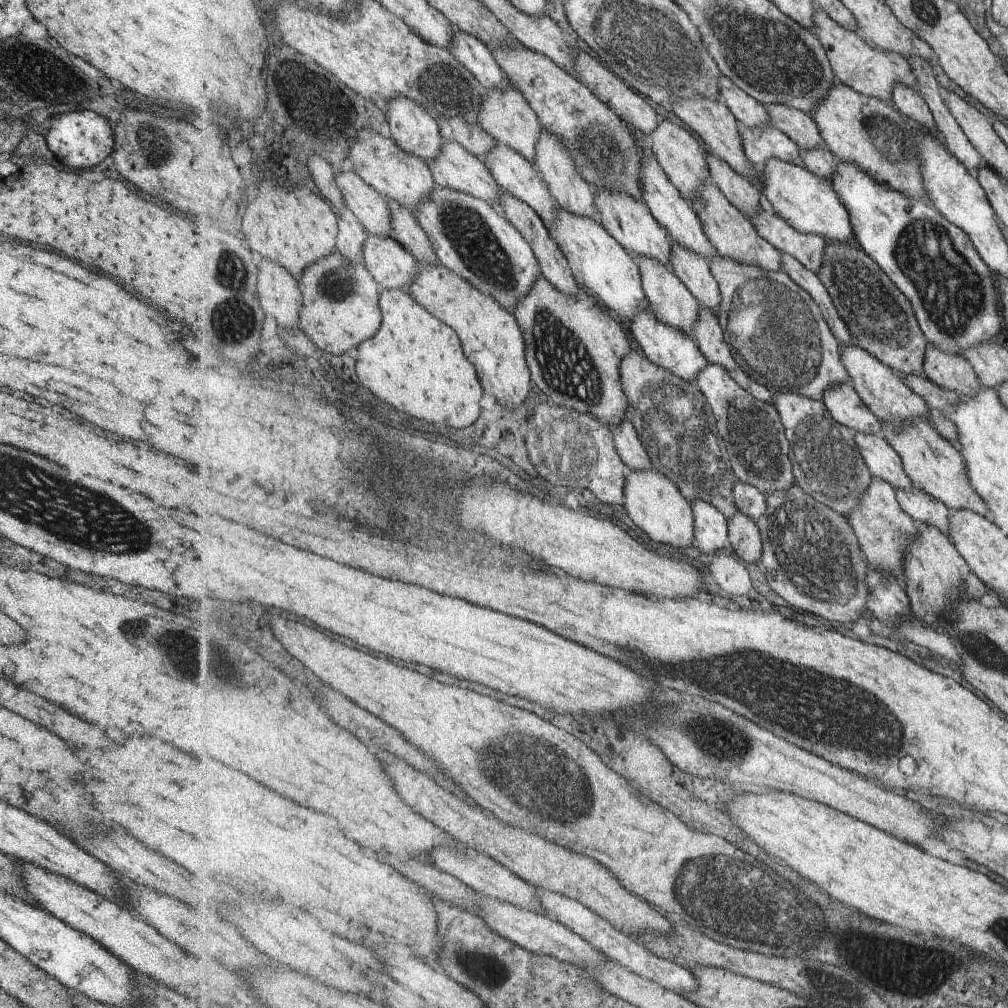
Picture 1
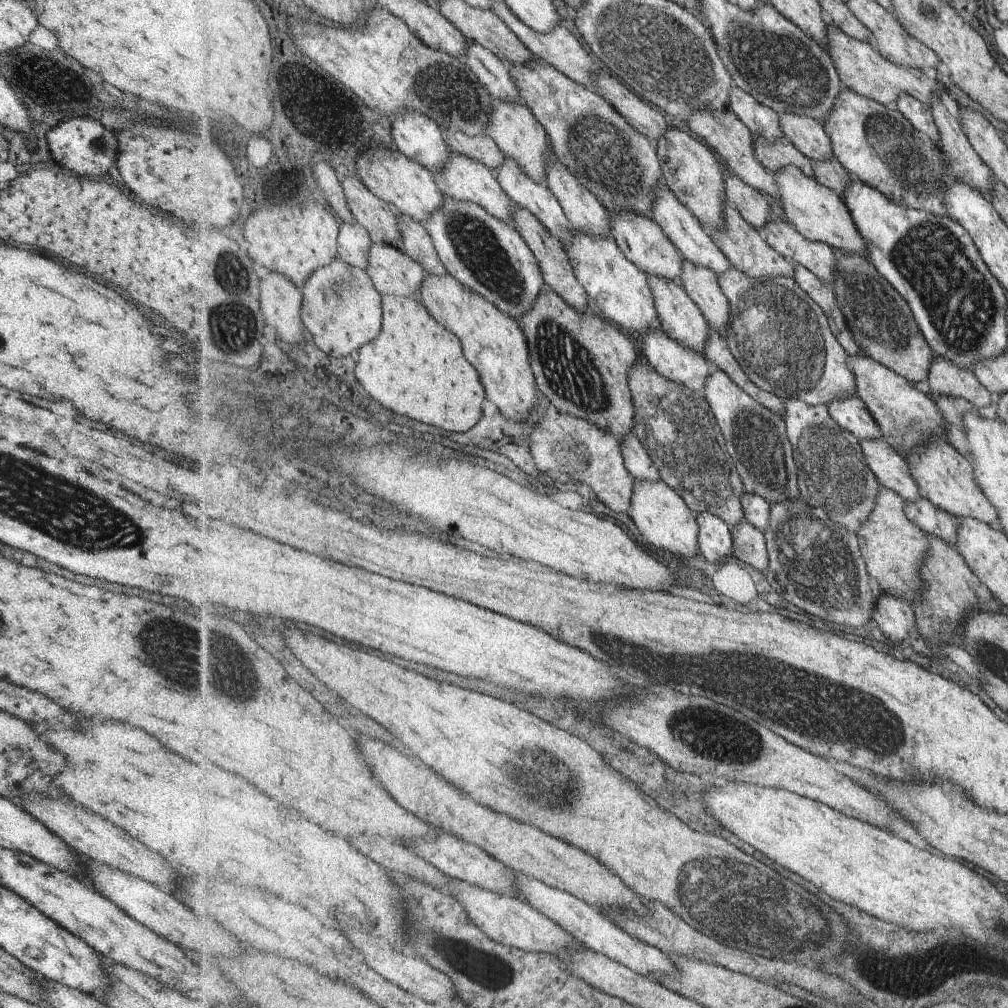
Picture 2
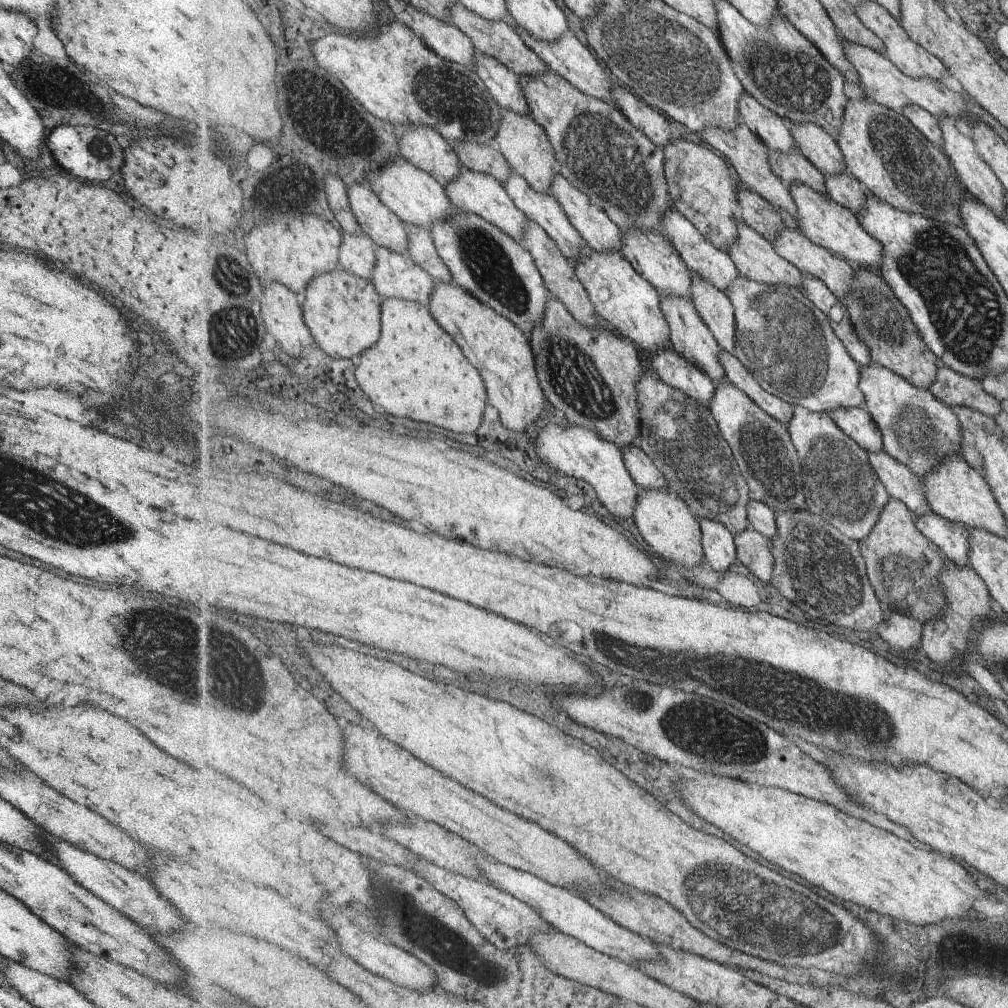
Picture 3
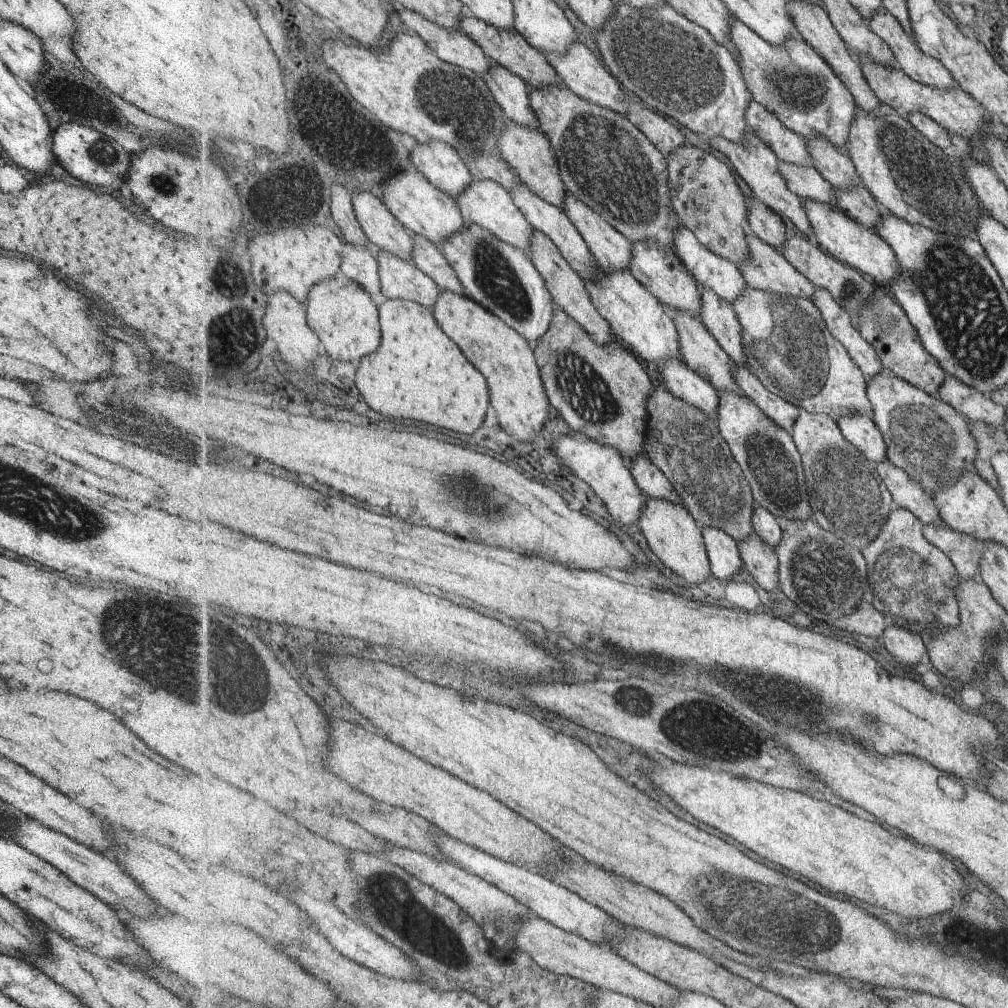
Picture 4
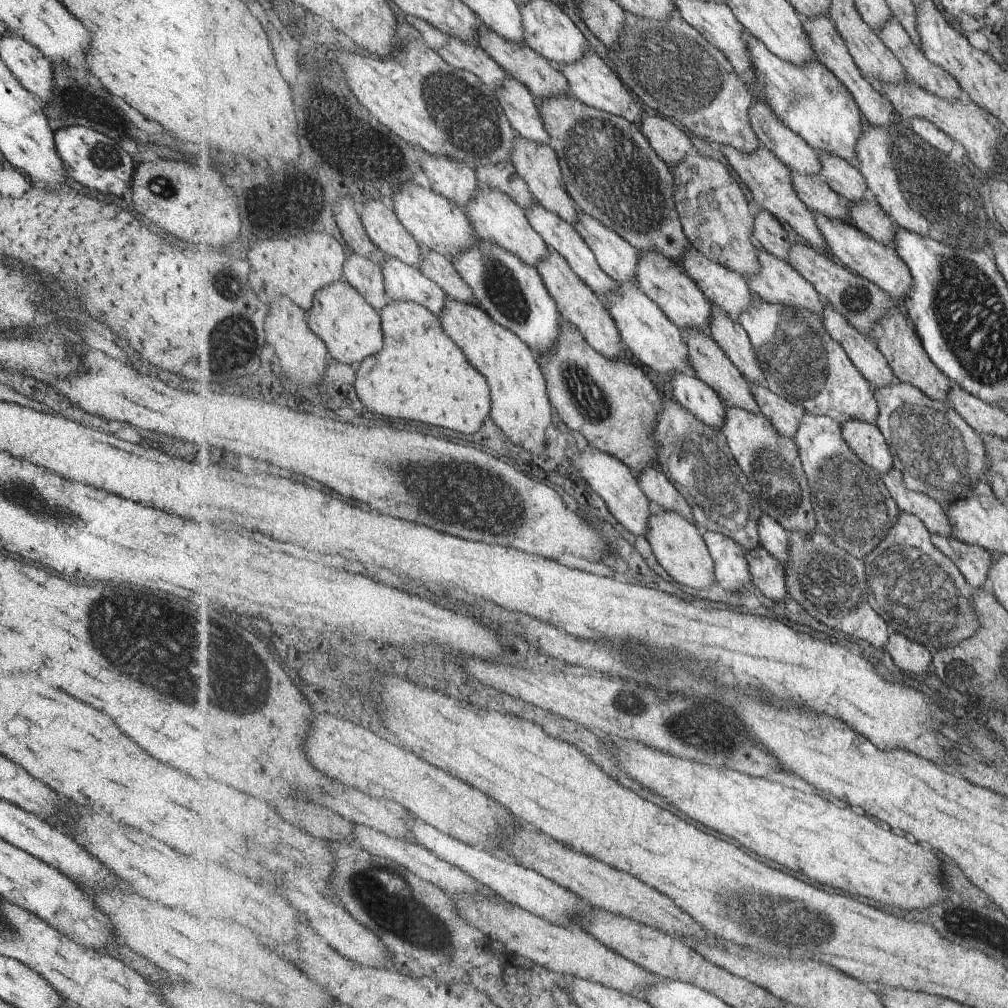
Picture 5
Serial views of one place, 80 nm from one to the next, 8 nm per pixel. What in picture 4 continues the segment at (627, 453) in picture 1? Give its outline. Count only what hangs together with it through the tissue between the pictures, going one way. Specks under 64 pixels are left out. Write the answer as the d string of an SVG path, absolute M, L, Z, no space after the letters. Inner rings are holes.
M641 452L639 456L634 458L631 472L647 497L683 503L674 483L667 478L666 473L646 453Z

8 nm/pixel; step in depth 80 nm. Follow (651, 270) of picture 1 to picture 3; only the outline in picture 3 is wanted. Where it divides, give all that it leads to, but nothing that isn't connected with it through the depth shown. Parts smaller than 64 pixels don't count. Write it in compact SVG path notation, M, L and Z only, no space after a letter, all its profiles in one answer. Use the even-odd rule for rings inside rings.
M669 295L662 297L662 309L665 313L670 328L670 344L692 363L701 367L710 377L718 382L720 378L727 376L726 370L720 361L720 344L715 338L710 326L696 309L694 302L689 297L681 295Z

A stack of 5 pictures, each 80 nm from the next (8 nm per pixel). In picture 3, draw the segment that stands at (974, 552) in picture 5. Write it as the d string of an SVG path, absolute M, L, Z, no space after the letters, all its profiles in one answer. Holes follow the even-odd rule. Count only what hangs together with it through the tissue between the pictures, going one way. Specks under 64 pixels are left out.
M935 511L927 514L913 514L917 528L933 542L936 542L949 560L959 566L969 567L970 532L961 523L943 518Z

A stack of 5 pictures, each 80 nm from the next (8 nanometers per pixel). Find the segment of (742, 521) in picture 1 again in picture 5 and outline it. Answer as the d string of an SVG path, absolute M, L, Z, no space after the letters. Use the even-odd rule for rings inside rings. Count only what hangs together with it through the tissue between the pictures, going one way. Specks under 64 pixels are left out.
M763 545L746 551L746 557L750 562L753 585L771 600L783 600L788 594L785 564Z

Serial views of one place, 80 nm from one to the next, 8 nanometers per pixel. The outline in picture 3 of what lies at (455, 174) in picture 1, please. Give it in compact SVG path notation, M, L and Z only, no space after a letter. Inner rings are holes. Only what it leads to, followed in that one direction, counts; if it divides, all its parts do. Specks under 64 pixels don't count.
M462 164L458 177L444 184L444 186L456 209L486 218L522 242L529 217L516 205L514 199L510 197L497 177L475 169L471 170Z

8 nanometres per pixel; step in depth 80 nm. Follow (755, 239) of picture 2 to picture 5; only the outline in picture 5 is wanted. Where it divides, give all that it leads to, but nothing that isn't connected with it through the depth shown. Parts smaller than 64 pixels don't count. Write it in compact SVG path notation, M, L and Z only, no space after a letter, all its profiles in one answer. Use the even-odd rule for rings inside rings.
M759 245L758 257L760 271L749 278L750 287L755 296L760 296L770 303L781 303L785 307L809 309L823 318L826 307L825 300L814 284L811 284L798 270L795 270L789 261L780 259L761 245Z

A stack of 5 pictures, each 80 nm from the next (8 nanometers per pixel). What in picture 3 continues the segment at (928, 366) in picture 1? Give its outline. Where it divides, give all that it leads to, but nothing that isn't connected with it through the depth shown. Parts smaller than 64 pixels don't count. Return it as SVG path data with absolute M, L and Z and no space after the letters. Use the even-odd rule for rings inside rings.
M945 364L939 366L937 376L937 380L930 386L930 391L943 403L950 407L968 406L996 418L1000 414L1001 402L984 389L979 379L969 378Z

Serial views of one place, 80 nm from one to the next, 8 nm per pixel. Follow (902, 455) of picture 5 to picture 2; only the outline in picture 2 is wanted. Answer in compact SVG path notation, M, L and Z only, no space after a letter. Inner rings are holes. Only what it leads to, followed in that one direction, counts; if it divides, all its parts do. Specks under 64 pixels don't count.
M859 353L849 356L850 370L856 379L856 394L865 402L875 421L882 429L883 437L889 445L899 451L905 458L923 446L930 446L935 438L947 435L947 422L938 404L929 394L919 392L910 380L899 375L880 361Z

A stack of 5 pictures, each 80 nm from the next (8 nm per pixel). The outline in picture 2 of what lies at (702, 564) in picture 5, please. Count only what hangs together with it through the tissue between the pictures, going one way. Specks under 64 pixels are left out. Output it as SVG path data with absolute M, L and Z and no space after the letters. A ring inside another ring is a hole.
M634 478L631 506L627 512L642 536L657 548L663 548L681 556L700 554L697 514L688 502L670 484Z

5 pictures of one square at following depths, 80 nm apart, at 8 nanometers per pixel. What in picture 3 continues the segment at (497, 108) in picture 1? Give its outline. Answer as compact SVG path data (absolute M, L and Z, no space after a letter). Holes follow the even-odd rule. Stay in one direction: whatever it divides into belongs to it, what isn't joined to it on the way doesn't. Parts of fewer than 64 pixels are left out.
M502 110L501 124L496 130L493 142L506 156L511 168L515 169L527 182L539 192L552 194L552 182L559 173L556 148L547 134L544 126L541 126L534 117L519 114L514 110Z

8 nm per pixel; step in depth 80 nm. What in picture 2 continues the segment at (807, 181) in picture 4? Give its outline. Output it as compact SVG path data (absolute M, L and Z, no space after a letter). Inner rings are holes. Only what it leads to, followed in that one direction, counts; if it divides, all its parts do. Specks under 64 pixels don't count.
M755 134L754 140L759 160L775 175L783 166L793 165L809 178L817 178L814 162L802 154L786 136L773 142L773 140L765 140L761 134Z

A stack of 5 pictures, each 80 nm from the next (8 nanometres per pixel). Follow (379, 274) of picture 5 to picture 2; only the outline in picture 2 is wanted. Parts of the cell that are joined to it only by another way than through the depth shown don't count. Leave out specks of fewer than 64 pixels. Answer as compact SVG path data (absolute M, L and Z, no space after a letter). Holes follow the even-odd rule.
M342 223L338 241L338 256L354 267L367 271L369 253L374 243L367 227L359 223Z

